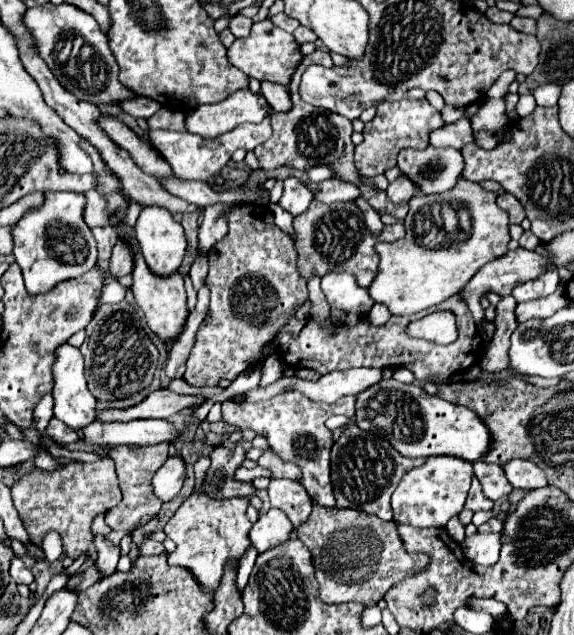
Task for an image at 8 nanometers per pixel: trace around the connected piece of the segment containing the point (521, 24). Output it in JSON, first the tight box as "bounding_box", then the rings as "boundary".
{"bounding_box":[509,16,535,34],"boundary":[[[513,16],[513,20],[509,22],[515,30],[519,32],[527,32],[527,34],[535,34],[535,20],[533,18],[521,18],[521,16]]]}

